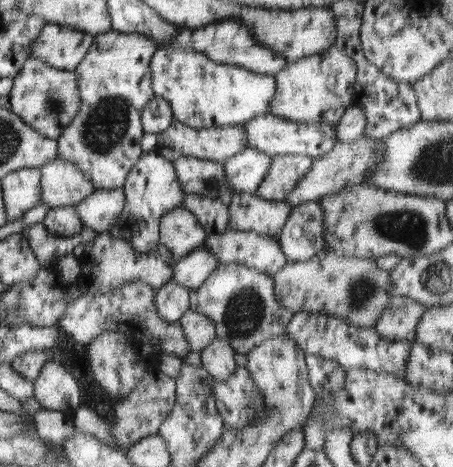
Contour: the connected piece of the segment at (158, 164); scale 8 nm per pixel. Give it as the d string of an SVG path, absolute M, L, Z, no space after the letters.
M154 151L144 152L130 169L122 188L125 194L124 208L118 223L108 233L128 240L138 254L152 255L160 246L160 218L174 210L174 207L182 206L186 195L178 180L174 163Z

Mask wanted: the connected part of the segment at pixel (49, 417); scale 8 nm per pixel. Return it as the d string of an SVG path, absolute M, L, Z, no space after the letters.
M41 408L32 414L37 427L37 434L53 444L62 446L67 438L74 434L74 426L66 426L64 414L60 411Z

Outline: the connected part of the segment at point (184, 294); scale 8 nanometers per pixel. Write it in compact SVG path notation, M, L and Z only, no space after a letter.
M174 281L156 290L155 303L158 314L163 321L176 322L189 309L191 290L178 286Z

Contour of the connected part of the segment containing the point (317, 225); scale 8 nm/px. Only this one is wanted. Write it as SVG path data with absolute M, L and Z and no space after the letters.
M311 201L293 207L288 221L283 225L279 235L276 236L276 240L280 244L288 263L305 261L316 257L325 250L322 233L324 233L324 212L322 212L319 202Z

